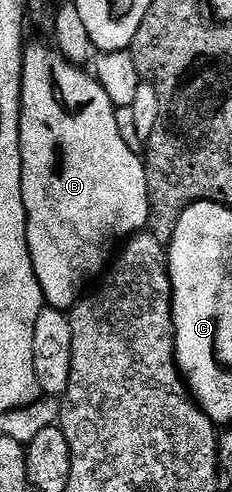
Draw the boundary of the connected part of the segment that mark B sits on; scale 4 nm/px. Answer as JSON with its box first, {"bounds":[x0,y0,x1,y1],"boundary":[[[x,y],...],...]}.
{"bounds":[21,44,149,310],"boundary":[[[33,44],[30,48],[28,45],[23,52],[25,65],[21,67],[21,177],[23,206],[27,214],[27,246],[31,254],[31,266],[35,270],[35,278],[39,278],[39,286],[45,295],[46,305],[51,308],[72,310],[79,297],[86,291],[85,283],[93,279],[96,281],[106,271],[115,252],[112,244],[116,240],[121,242],[130,236],[136,236],[148,225],[149,191],[145,161],[134,149],[129,148],[127,142],[123,142],[123,137],[119,135],[119,122],[115,122],[115,109],[111,98],[107,98],[107,90],[103,90],[103,86],[99,86],[99,82],[90,73],[88,76],[84,67],[70,64],[56,47],[45,44]]]}

